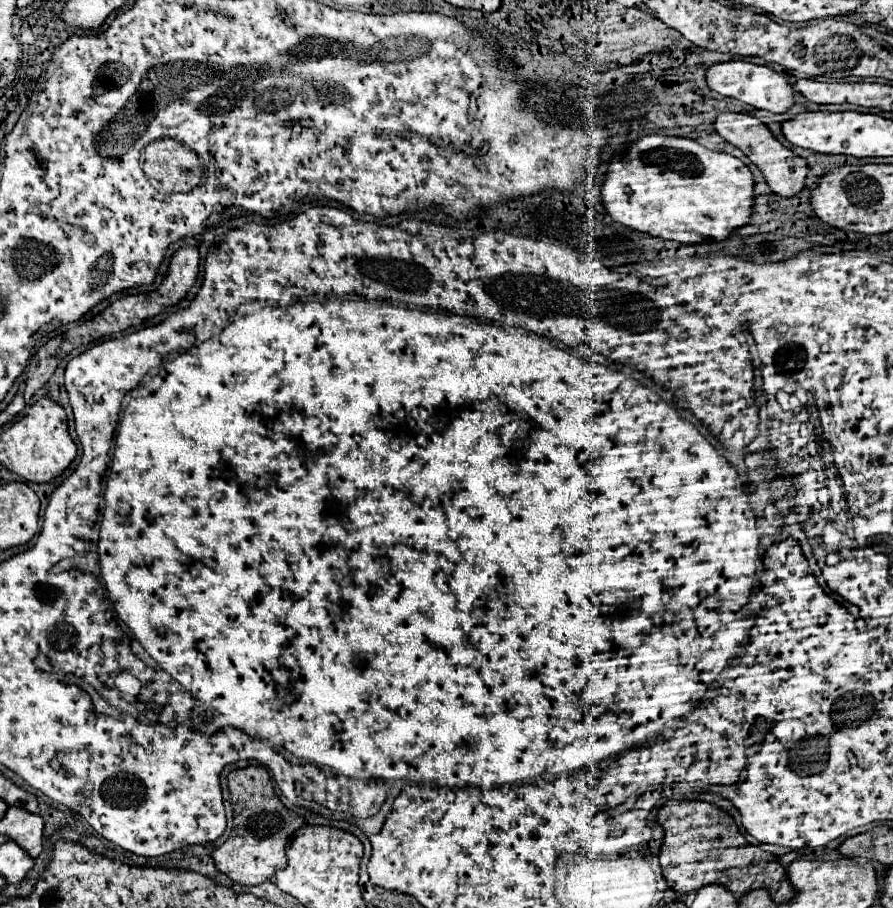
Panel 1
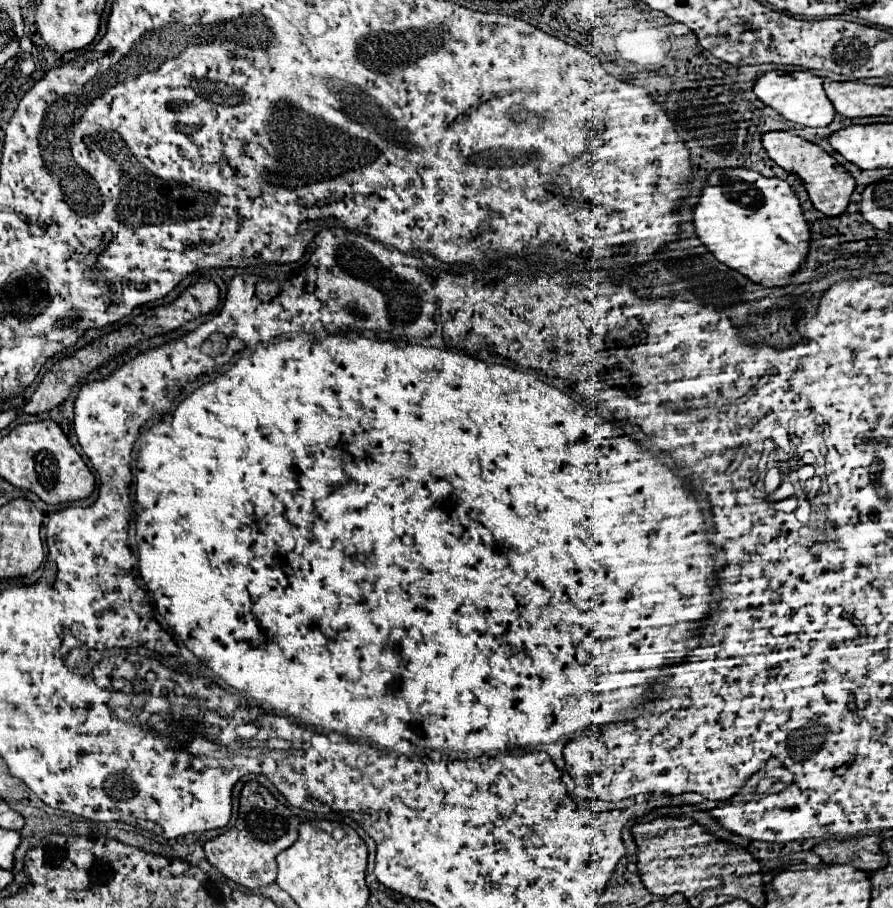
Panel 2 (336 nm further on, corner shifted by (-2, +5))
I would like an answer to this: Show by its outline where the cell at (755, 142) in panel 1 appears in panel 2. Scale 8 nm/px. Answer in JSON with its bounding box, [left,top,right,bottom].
[761,130,855,216]

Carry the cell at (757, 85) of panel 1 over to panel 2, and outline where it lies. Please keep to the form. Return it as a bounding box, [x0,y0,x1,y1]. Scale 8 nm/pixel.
[753,70,835,126]

